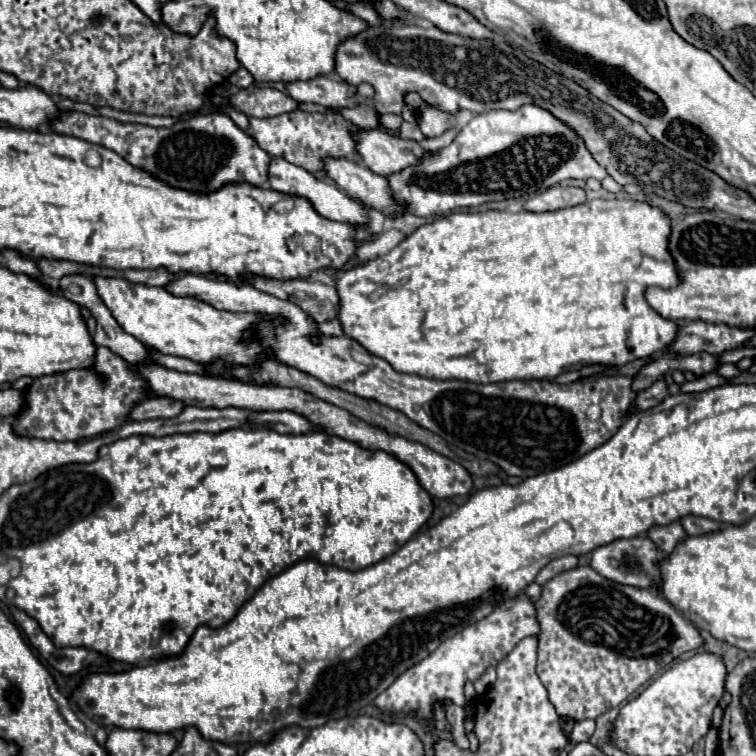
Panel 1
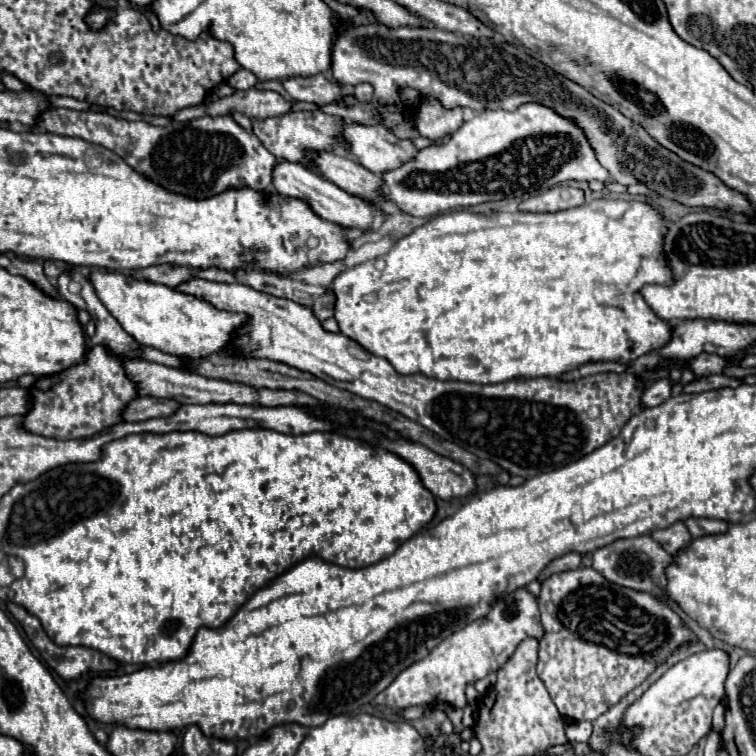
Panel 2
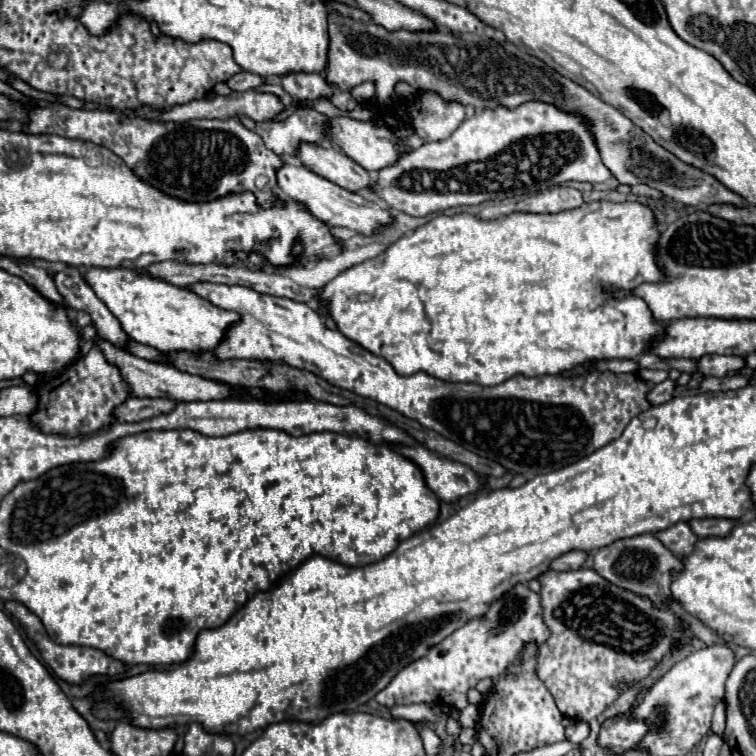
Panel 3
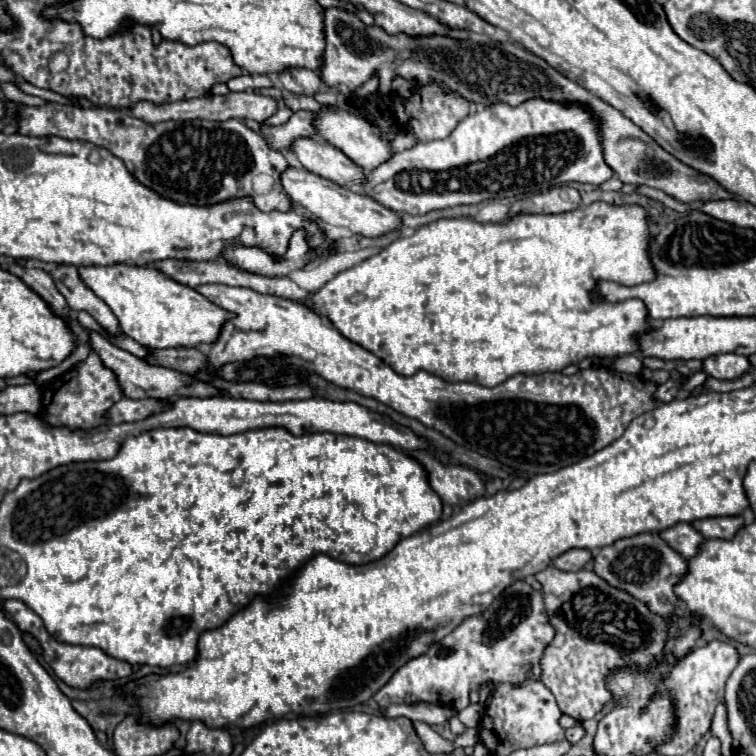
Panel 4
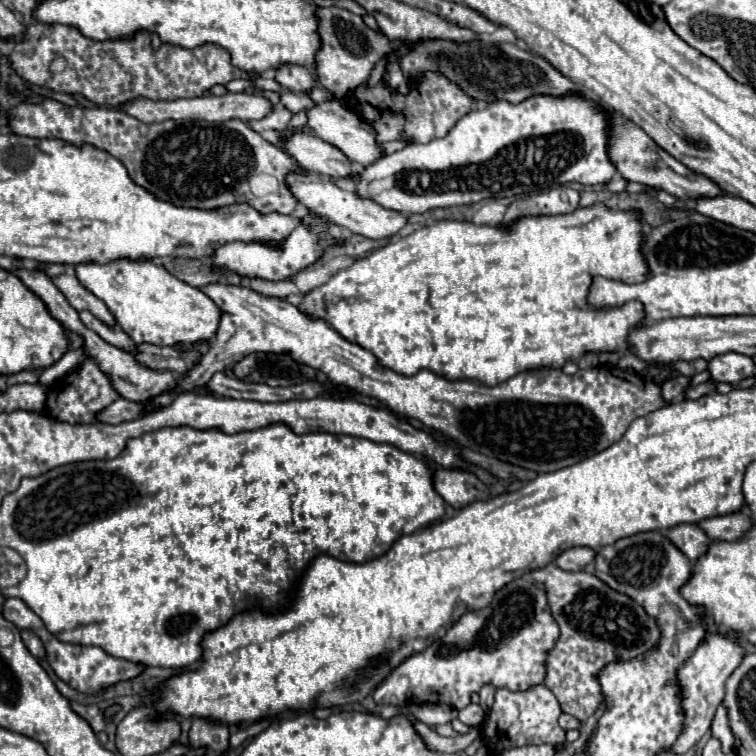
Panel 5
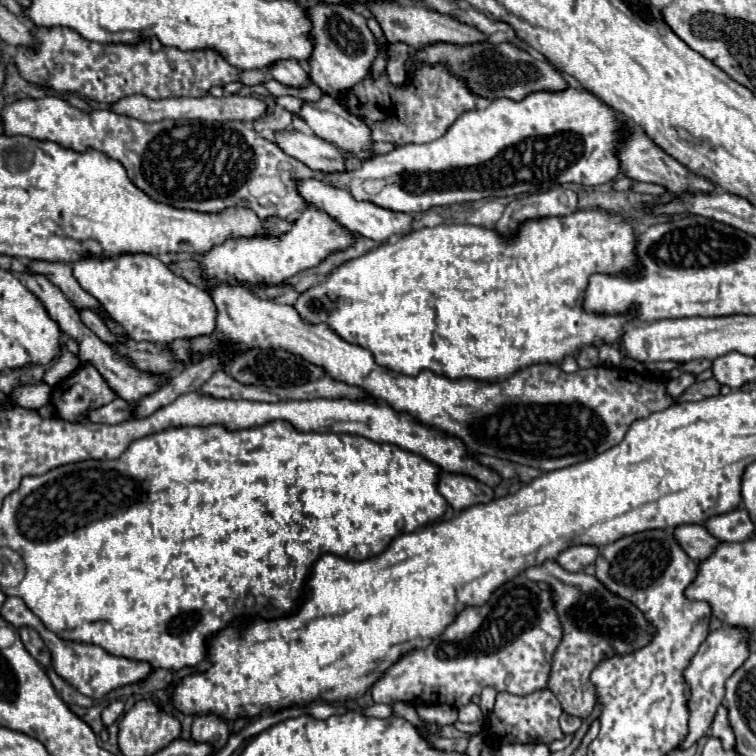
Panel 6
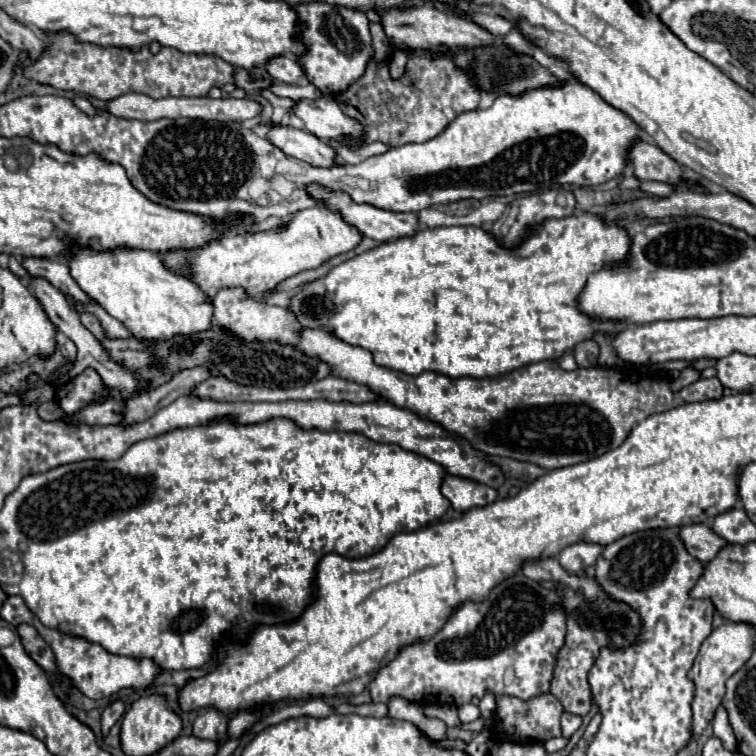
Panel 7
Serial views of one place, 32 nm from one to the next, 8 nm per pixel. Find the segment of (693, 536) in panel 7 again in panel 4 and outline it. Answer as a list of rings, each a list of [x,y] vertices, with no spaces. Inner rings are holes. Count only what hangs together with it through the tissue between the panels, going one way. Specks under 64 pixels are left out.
[[[684,522],[664,530],[662,538],[676,552],[680,552],[686,560],[696,556],[696,552],[700,552],[700,544],[704,544],[704,540],[706,540],[704,536],[700,536],[700,532],[696,532],[696,528],[692,528],[692,524],[684,524]]]

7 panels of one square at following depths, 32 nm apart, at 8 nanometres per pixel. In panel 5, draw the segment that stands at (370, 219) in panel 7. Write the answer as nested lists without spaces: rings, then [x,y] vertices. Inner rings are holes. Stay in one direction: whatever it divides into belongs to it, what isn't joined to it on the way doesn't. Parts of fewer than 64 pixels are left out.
[[[288,174],[286,182],[290,184],[292,194],[298,198],[300,204],[304,204],[306,210],[326,218],[330,224],[338,224],[344,226],[348,230],[352,230],[354,234],[362,234],[366,238],[372,240],[384,240],[390,238],[394,234],[398,234],[400,230],[404,230],[408,226],[408,218],[400,212],[394,210],[386,210],[380,204],[366,200],[366,198],[358,198],[352,190],[348,188],[340,188],[334,180],[330,180],[328,176],[320,176],[320,174]]]

